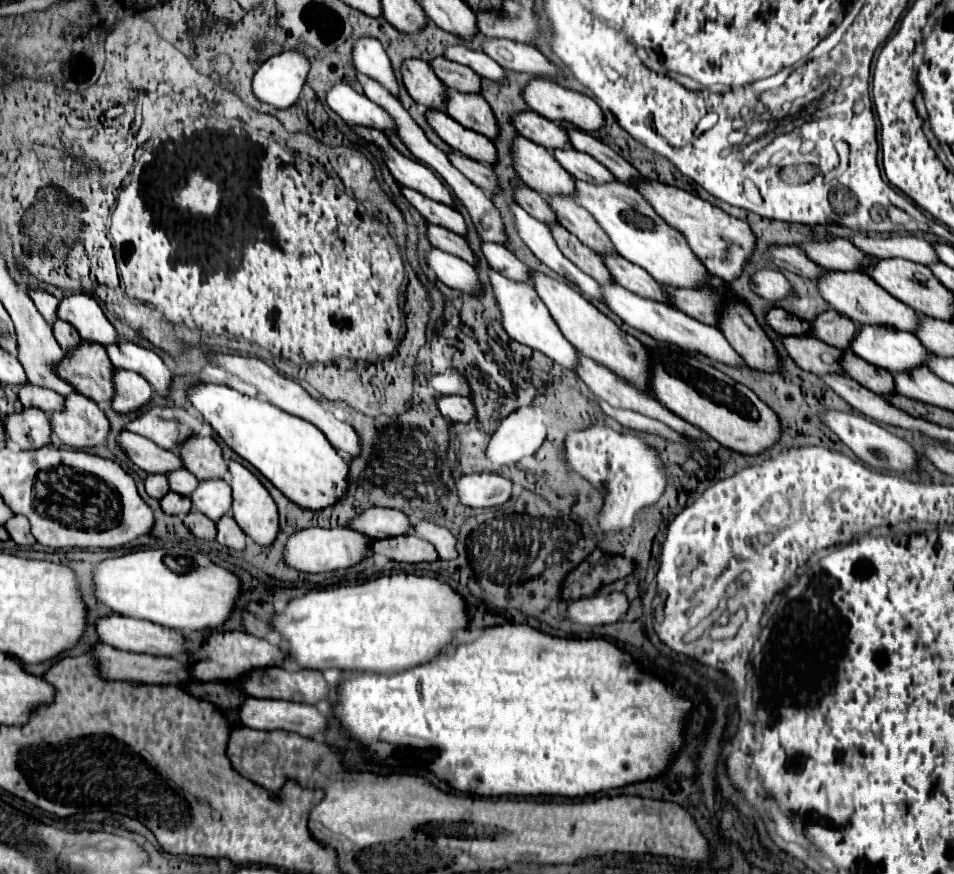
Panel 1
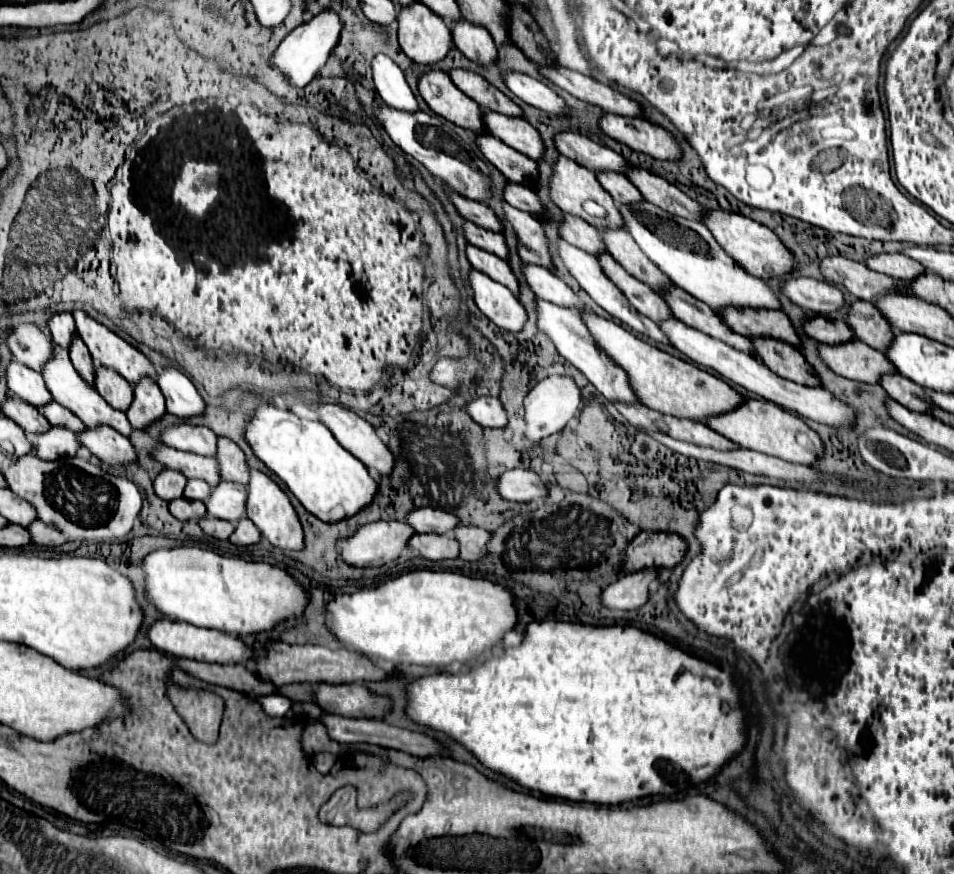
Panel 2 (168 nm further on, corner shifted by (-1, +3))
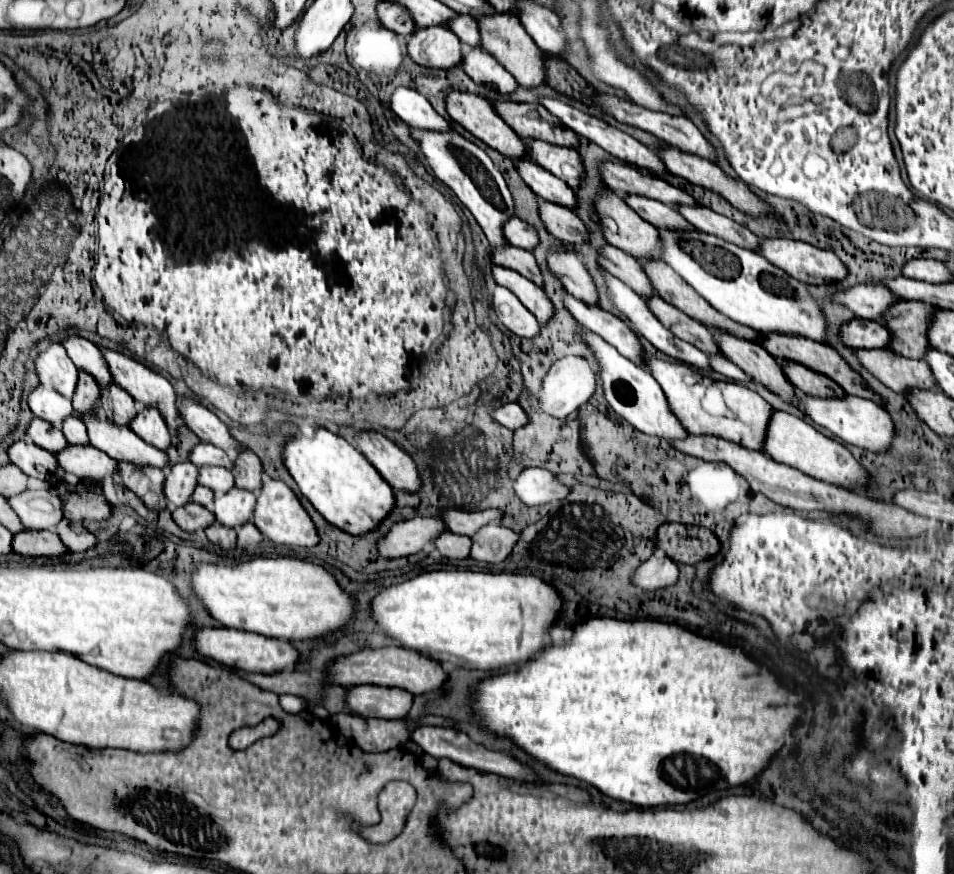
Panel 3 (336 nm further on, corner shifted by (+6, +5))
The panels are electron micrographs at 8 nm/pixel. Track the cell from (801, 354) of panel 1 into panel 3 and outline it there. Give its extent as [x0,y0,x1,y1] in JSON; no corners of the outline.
[855,349,933,393]

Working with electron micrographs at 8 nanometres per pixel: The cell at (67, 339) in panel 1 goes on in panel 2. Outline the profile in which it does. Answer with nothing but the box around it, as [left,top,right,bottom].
[70,337,94,385]

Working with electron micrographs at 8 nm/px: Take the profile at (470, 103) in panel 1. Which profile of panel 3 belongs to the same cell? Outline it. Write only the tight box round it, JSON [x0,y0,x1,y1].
[527,139,583,187]

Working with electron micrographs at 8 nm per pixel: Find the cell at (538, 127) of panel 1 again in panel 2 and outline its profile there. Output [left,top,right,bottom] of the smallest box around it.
[556,133,630,175]

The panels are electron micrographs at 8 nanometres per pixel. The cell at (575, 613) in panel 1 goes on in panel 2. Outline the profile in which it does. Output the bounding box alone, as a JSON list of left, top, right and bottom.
[602,567,660,609]

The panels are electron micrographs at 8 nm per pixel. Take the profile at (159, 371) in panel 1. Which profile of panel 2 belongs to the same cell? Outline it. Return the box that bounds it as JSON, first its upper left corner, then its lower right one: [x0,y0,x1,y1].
[156,367,204,419]

